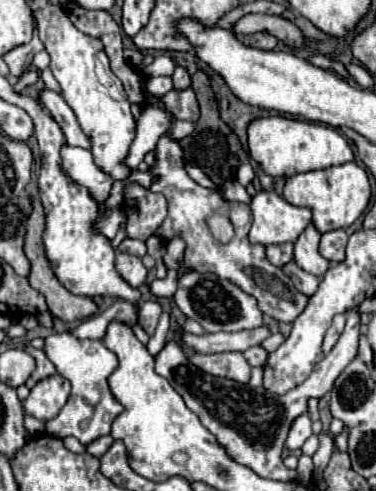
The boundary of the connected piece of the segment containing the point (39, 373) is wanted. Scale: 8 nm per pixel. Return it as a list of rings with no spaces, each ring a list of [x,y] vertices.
[[[29,348],[27,352],[29,352],[29,354],[35,358],[35,362],[37,362],[37,368],[33,370],[33,376],[31,376],[35,382],[45,380],[45,378],[49,378],[49,376],[53,376],[53,374],[55,374],[55,366],[51,364],[51,360],[45,356],[45,352],[43,352],[43,350]]]

